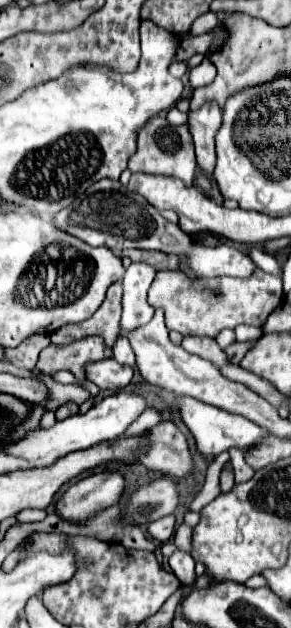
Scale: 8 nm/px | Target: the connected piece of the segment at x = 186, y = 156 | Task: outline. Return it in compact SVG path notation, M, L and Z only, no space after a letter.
M153 117L149 119L143 129L137 131L137 151L129 159L129 171L141 171L141 173L151 173L151 175L173 175L183 179L185 183L193 183L195 179L195 151L193 151L193 141L187 131L187 127L175 127L169 125L165 117Z

